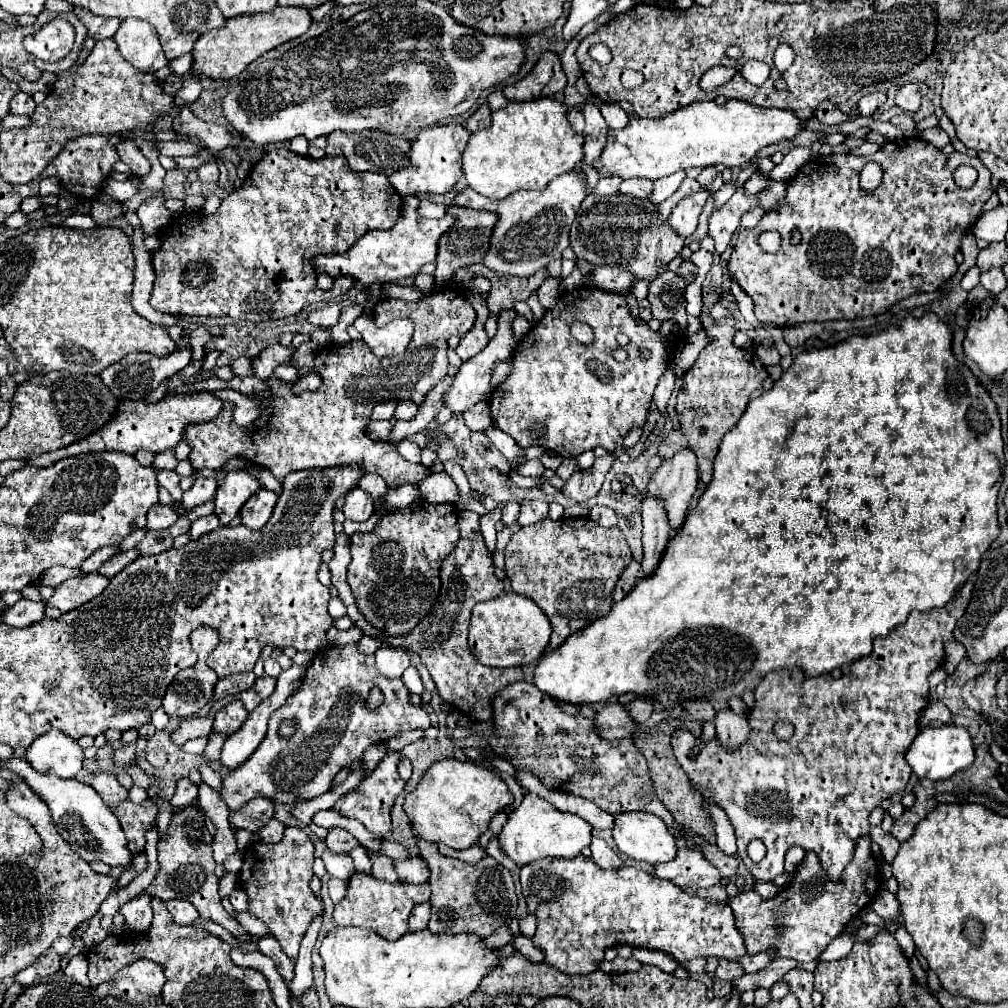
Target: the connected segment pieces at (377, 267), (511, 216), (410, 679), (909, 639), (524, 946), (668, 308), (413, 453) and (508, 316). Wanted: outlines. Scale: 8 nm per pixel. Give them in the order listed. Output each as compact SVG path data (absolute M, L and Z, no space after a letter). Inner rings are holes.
M408 197L402 207L402 215L398 223L390 231L370 231L362 239L354 243L354 247L342 255L318 255L312 259L312 267L316 275L330 275L332 279L338 277L352 277L354 281L360 281L362 285L378 283L394 283L398 279L414 277L416 271L424 263L432 263L436 259L438 239L448 231L448 227L454 223L454 217L446 215L442 219L424 219L416 211L418 203L416 197Z
M574 169L570 171L570 175L560 175L558 179L554 179L554 183L546 187L546 191L516 191L504 201L492 201L468 187L456 195L454 203L470 209L498 213L498 225L494 225L490 247L482 259L482 265L496 271L498 275L528 277L546 267L550 261L562 259L562 251L570 245L570 223L574 221L584 197L586 187L580 179L580 169Z
M408 667L408 669L404 671L402 679L404 679L404 685L408 687L410 693L414 693L414 695L422 695L422 691L424 691L424 683L422 683L422 679L420 679L420 673L418 673L414 667Z
M960 591L960 595L946 607L912 611L908 621L898 625L890 635L874 639L872 653L850 665L850 671L856 671L856 675L846 673L844 677L836 679L836 687L830 685L830 673L820 677L804 677L802 671L772 671L756 687L756 701L748 711L750 735L738 749L724 749L716 737L702 741L686 729L674 731L672 749L676 761L690 777L690 783L702 791L704 799L726 811L738 839L738 857L756 881L772 881L774 877L782 875L784 855L792 845L814 851L828 879L842 879L844 867L852 861L856 839L868 835L870 831L870 811L882 801L890 799L894 793L904 791L908 785L912 771L904 755L920 733L918 721L930 703L928 675L936 667L942 667L946 657L944 643L954 641L952 631L956 621L966 611L968 597L970 595ZM776 719L790 721L794 725L794 735L788 741L774 735L772 727ZM694 747L698 747L698 755L696 759L690 759L688 755ZM752 839L760 839L766 845L766 857L760 863L754 863L746 853L746 845Z
M518 935L512 943L516 945L516 949L518 949L528 961L532 961L532 963L542 963L542 961L544 961L544 959L542 959L542 953L538 953L536 947L532 945L532 939L528 939L528 937L524 937L524 935Z
M666 269L658 275L656 281L650 283L648 301L652 305L652 317L660 323L678 321L678 317L686 317L686 283L674 271Z
M400 441L398 443L398 453L406 459L406 461L410 461L410 463L420 463L420 447L416 445L416 443L412 443L412 441Z
M502 311L502 315L498 317L498 335L488 343L488 347L478 353L476 357L472 357L470 361L462 363L462 367L458 369L456 377L454 377L454 383L450 387L450 391L446 391L444 395L444 407L450 409L454 415L458 413L464 413L466 409L470 409L474 403L482 401L484 395L490 391L490 377L492 377L492 369L504 361L504 359L510 359L512 353L514 353L514 333L512 333L512 321L516 319L516 311Z

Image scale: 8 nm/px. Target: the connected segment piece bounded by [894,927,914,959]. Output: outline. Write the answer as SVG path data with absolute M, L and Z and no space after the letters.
M900 927L900 929L896 931L894 939L896 939L896 941L898 941L898 945L902 947L902 953L910 959L910 957L914 955L914 941L912 941L912 939L910 939L910 935L906 933L906 929L904 929L904 927Z

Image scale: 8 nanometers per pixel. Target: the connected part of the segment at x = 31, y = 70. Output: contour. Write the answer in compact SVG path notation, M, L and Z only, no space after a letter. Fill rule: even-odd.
M24 63L24 65L20 65L20 67L18 67L18 73L20 73L24 79L28 79L28 81L38 81L40 75L42 75L42 71L40 71L34 63Z

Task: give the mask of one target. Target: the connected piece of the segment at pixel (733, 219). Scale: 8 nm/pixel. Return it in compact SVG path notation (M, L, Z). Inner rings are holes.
M740 187L720 209L714 209L708 219L708 235L716 241L716 253L722 255L740 227L740 217L758 205L758 195L746 195Z

